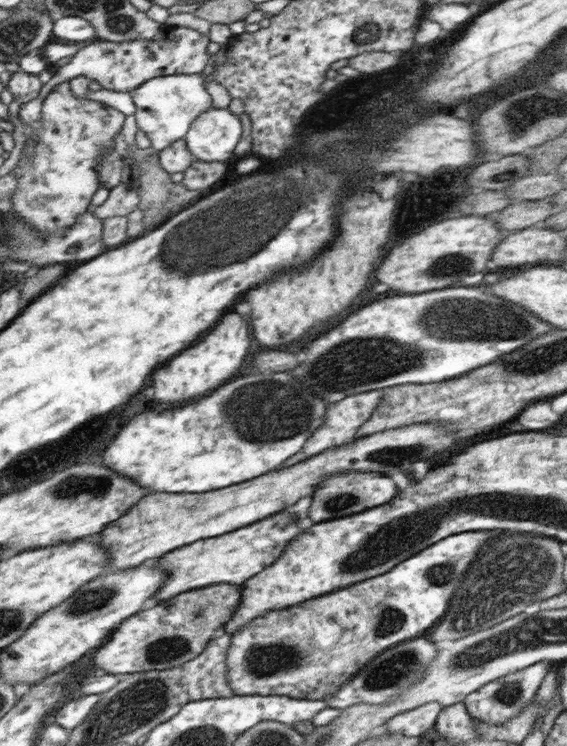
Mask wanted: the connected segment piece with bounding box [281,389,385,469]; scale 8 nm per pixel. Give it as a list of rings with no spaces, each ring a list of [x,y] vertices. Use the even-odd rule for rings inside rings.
[[[375,389],[372,391],[360,392],[346,396],[335,403],[331,403],[328,406],[328,412],[324,418],[324,424],[321,424],[311,436],[309,436],[304,446],[300,448],[300,452],[297,452],[292,458],[289,458],[287,463],[281,466],[287,468],[287,466],[293,466],[301,463],[303,460],[307,460],[313,456],[320,455],[321,452],[325,452],[328,448],[344,445],[353,439],[353,436],[357,432],[357,428],[363,426],[369,418],[371,418],[372,412],[375,410],[377,403],[380,402],[381,396],[385,395],[385,389]]]

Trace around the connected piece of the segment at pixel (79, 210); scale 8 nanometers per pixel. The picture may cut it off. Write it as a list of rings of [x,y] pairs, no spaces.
[[[70,81],[55,85],[42,104],[43,128],[39,130],[39,144],[29,144],[28,154],[21,152],[13,171],[19,177],[19,188],[13,200],[13,208],[21,221],[33,225],[41,235],[49,235],[59,229],[67,229],[92,206],[94,194],[101,188],[101,157],[113,149],[113,136],[119,132],[123,114],[113,106],[93,99],[75,96]]]

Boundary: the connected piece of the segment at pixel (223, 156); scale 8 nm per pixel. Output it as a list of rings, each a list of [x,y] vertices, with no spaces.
[[[211,106],[191,122],[181,143],[186,144],[188,151],[199,161],[227,162],[231,156],[235,156],[233,148],[239,142],[239,138],[241,138],[241,122],[239,122],[238,116],[234,116],[226,109],[220,110]]]

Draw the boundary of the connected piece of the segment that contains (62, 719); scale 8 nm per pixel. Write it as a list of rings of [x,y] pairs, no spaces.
[[[91,695],[83,696],[78,699],[69,700],[63,704],[63,708],[59,708],[52,717],[53,722],[61,725],[64,729],[75,730],[81,726],[95,709],[95,706],[101,702],[101,696]]]

